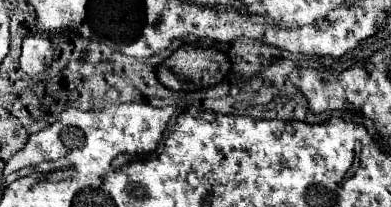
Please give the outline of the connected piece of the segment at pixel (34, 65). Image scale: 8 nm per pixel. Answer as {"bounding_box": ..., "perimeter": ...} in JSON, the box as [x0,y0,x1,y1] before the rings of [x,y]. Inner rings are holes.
{"bounding_box":[20,35,56,75],"perimeter":[[[30,35],[24,39],[20,55],[20,67],[24,73],[40,75],[50,67],[56,49],[50,37],[52,35]]]}

